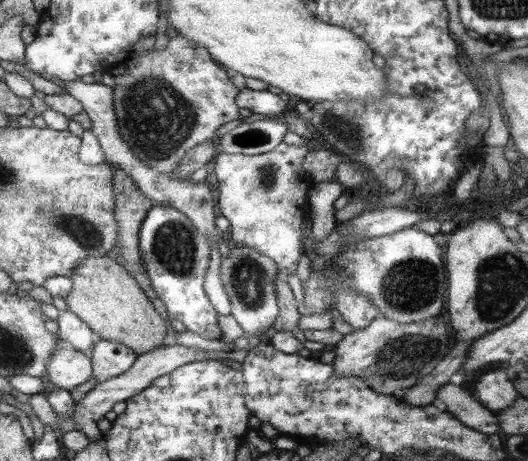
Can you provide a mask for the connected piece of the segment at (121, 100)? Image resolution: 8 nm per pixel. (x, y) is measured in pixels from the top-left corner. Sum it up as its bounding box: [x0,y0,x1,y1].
[112,35,240,179]

